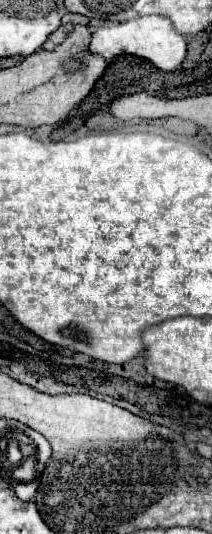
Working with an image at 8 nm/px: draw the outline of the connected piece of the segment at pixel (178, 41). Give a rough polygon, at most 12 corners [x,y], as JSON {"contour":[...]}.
{"contour":[[166,16],[98,28],[90,52],[150,60],[166,72],[186,58],[186,38]]}

